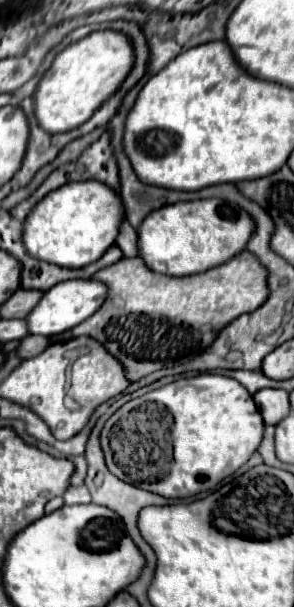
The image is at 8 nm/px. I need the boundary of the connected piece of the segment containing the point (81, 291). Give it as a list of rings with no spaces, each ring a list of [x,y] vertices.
[[[65,280],[57,284],[55,288],[47,290],[43,300],[35,306],[35,310],[25,318],[29,326],[29,334],[41,334],[41,336],[55,336],[61,334],[83,320],[87,320],[95,310],[107,300],[107,286],[97,280]]]

